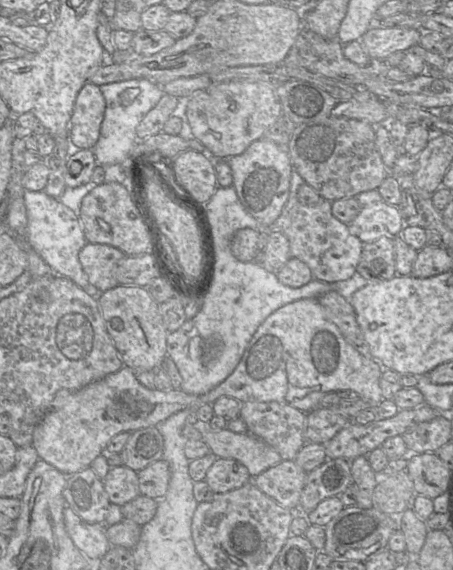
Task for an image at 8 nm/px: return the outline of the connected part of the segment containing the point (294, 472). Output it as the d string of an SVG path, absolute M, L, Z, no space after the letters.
M282 460L278 465L252 478L252 481L281 506L298 512L307 475L308 472L298 466L294 460Z

